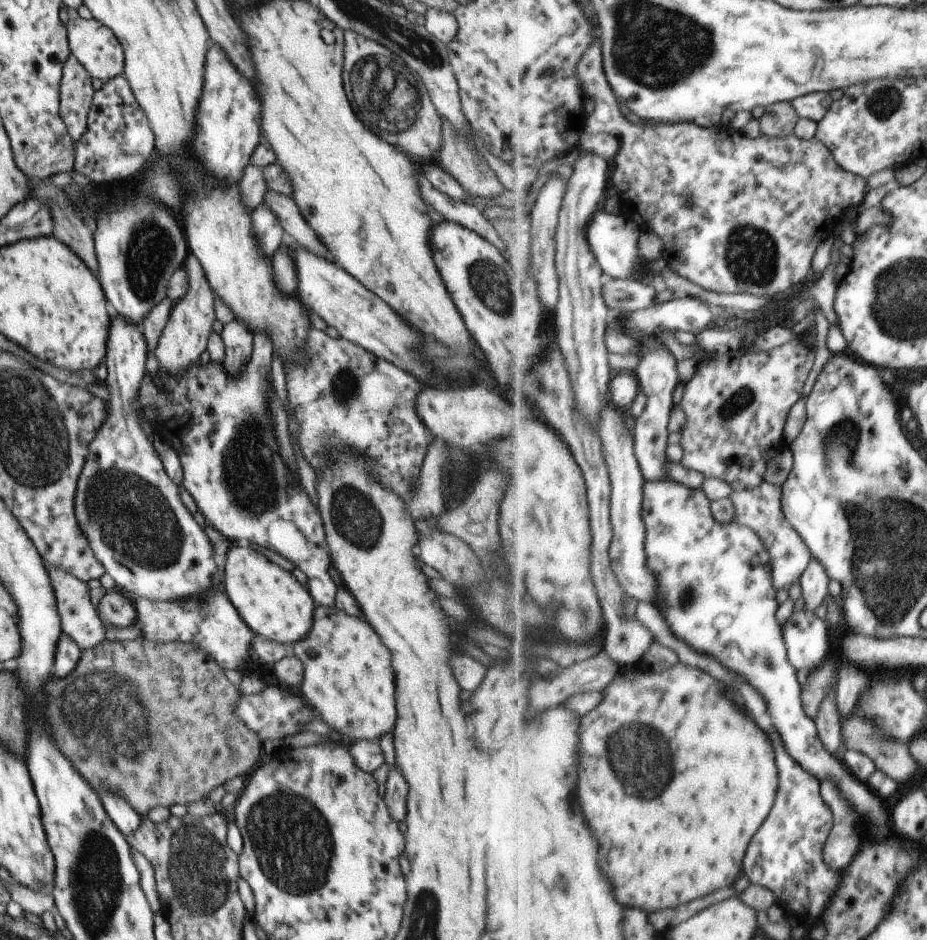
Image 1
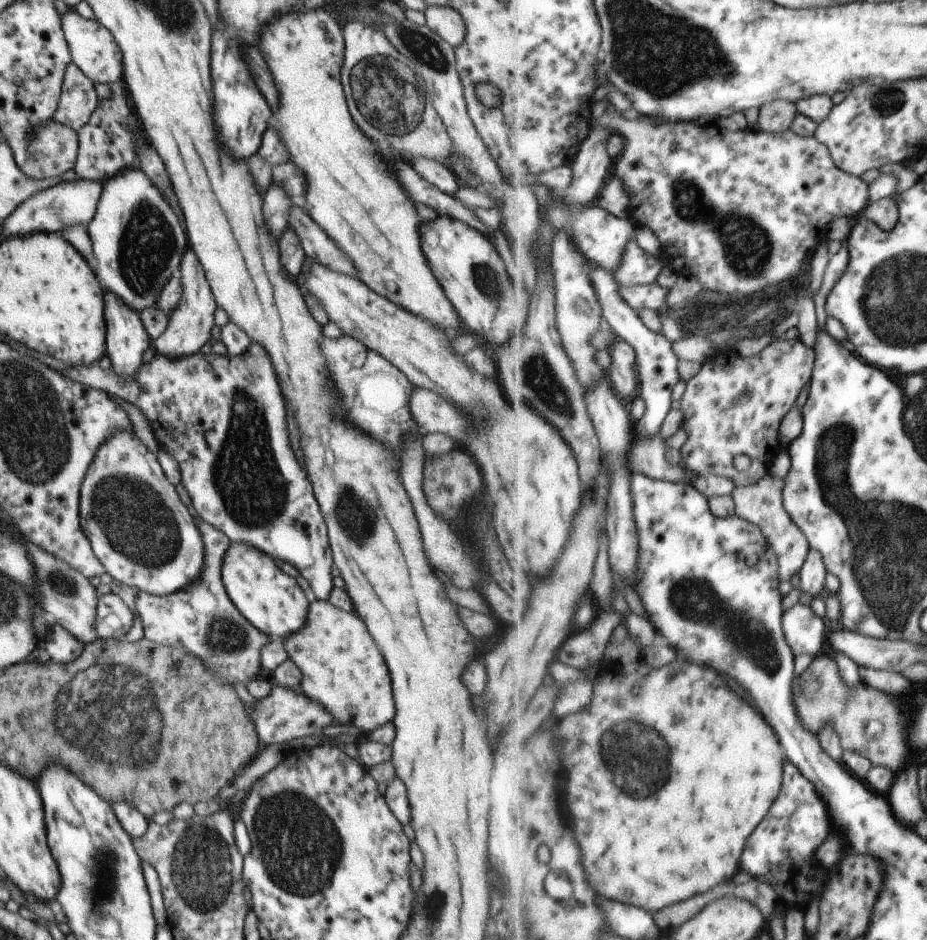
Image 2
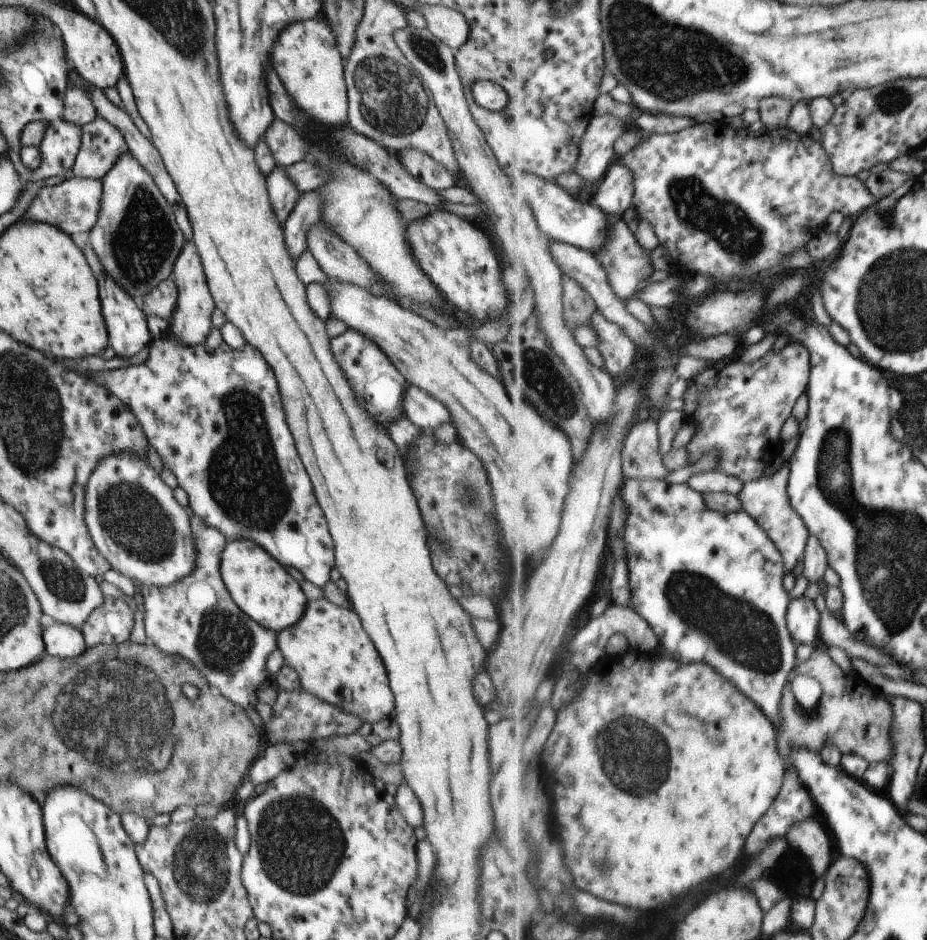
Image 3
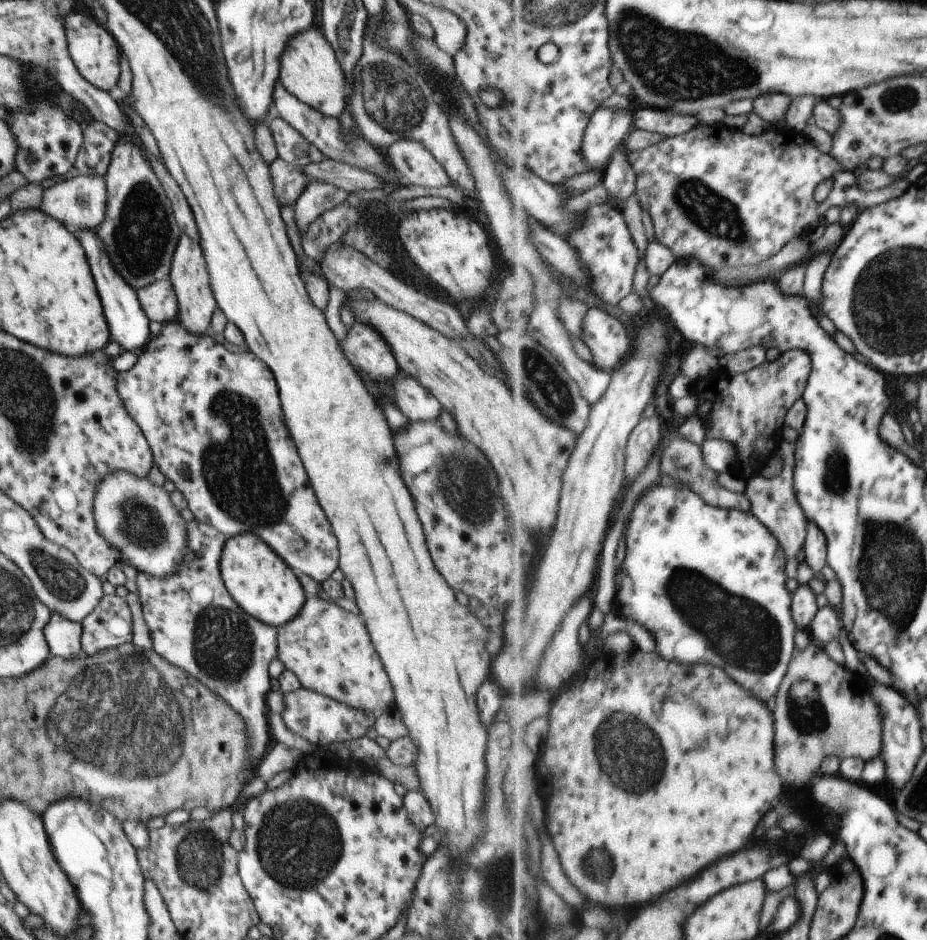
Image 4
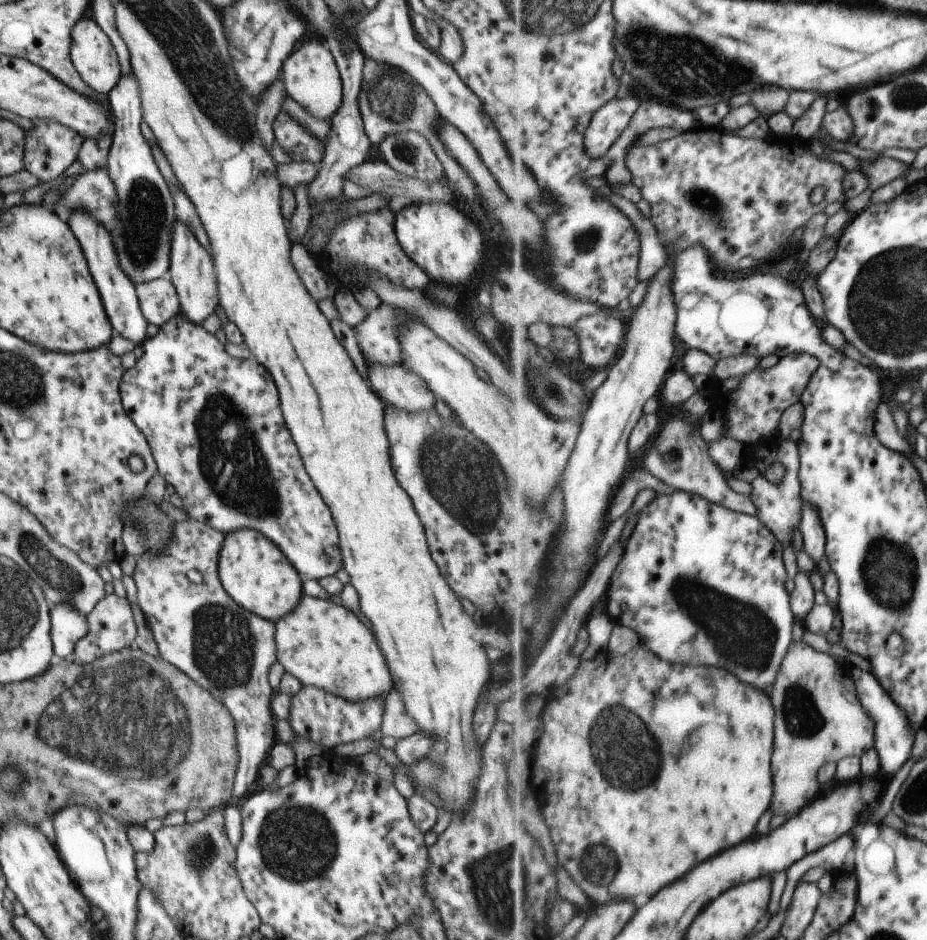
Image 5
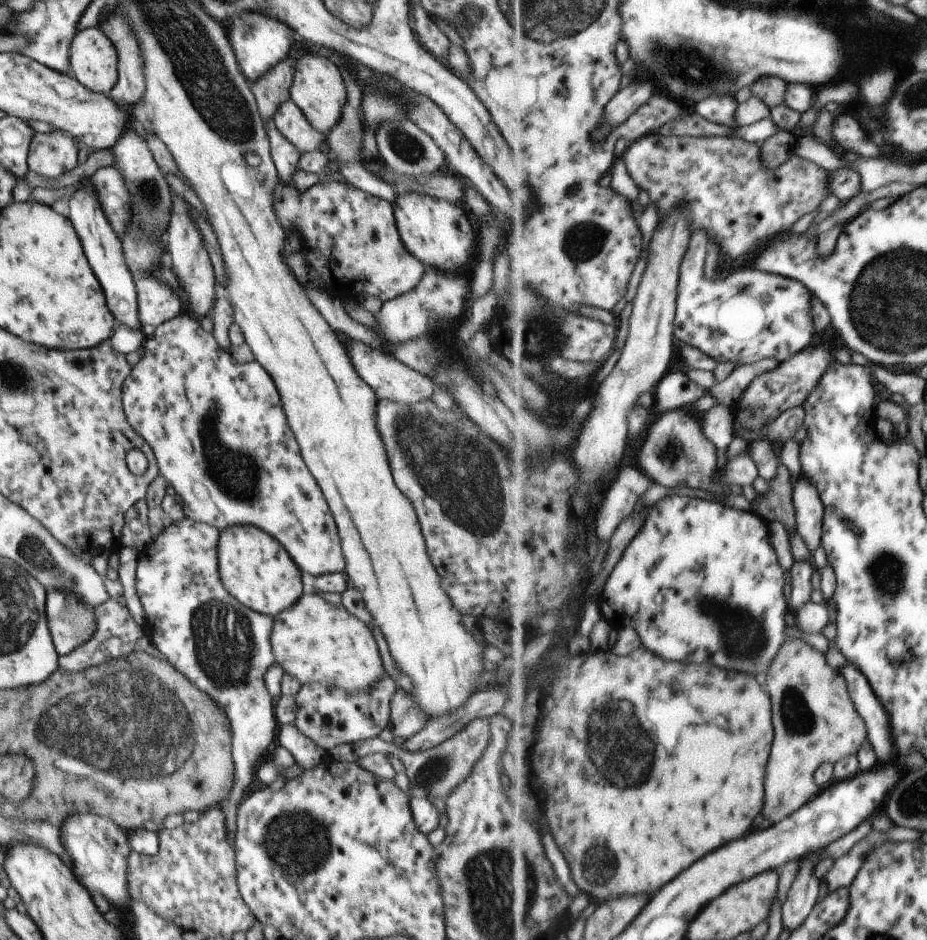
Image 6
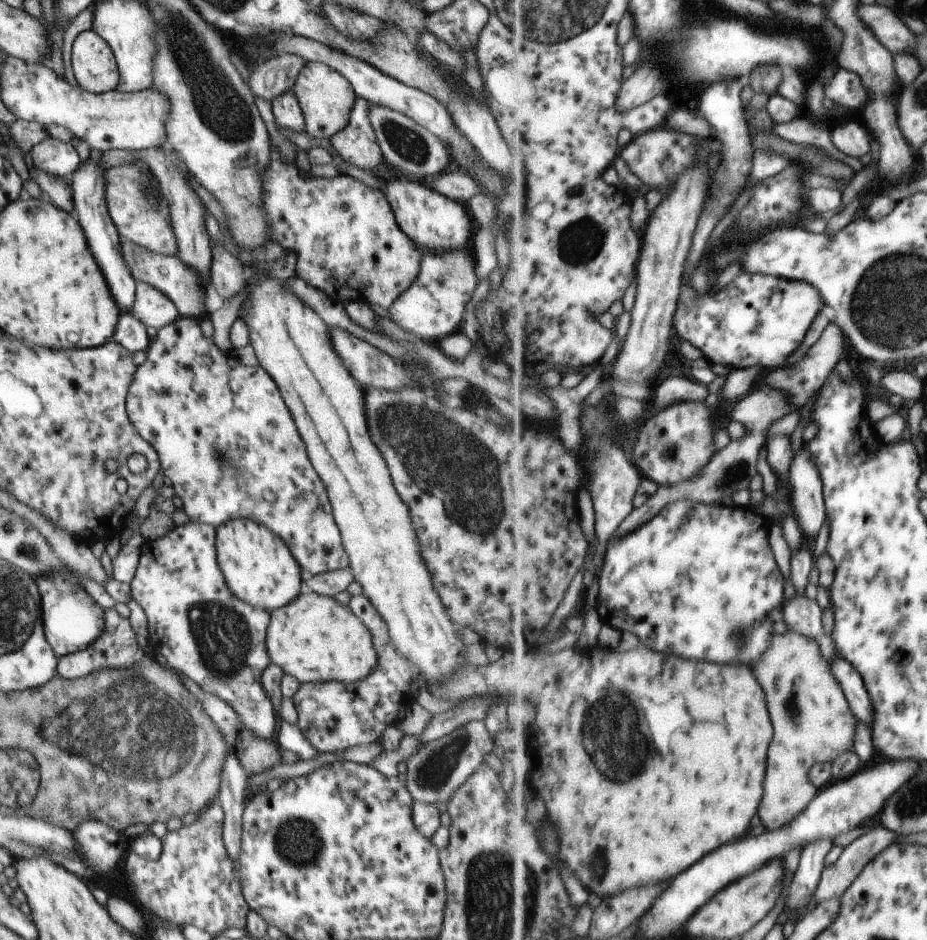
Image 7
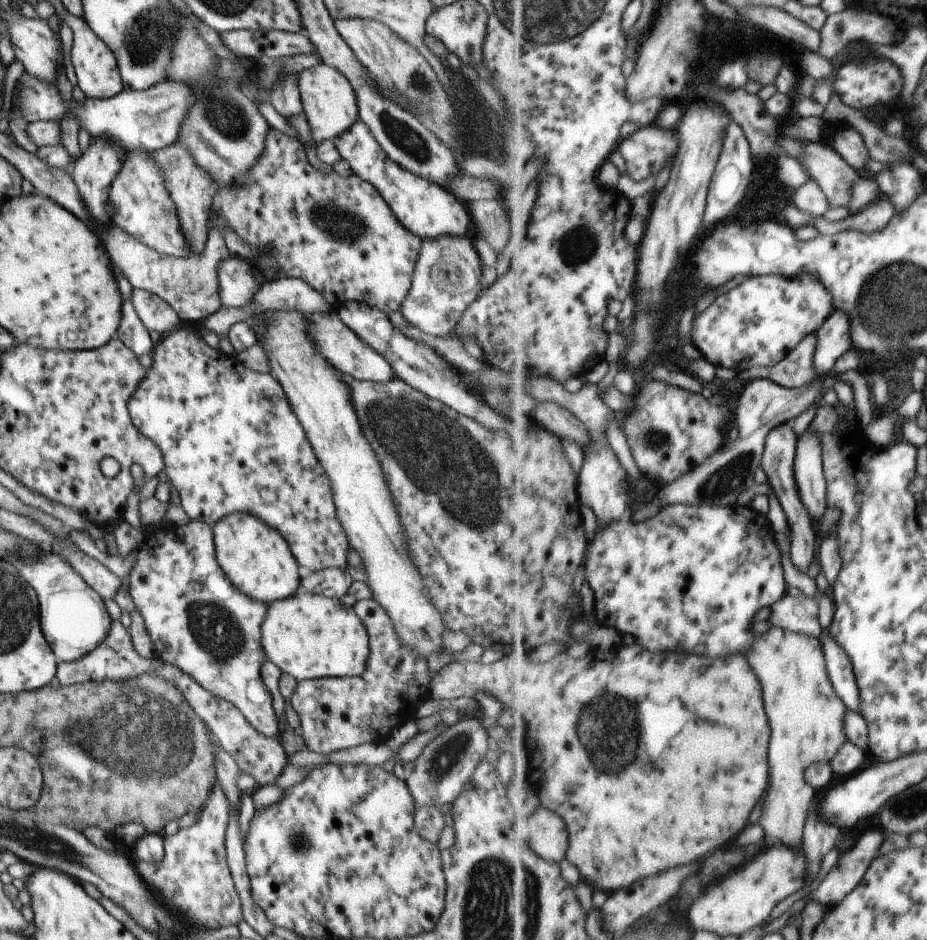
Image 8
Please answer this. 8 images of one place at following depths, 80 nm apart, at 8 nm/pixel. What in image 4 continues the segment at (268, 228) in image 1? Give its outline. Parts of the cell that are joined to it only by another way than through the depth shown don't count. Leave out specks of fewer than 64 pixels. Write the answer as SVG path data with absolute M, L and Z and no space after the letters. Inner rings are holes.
M277 158L269 167L269 180L271 186L275 190L275 196L279 200L279 204L291 204L293 206L296 199L301 194L303 186L307 184L305 174L301 172L301 168L291 166L283 160Z

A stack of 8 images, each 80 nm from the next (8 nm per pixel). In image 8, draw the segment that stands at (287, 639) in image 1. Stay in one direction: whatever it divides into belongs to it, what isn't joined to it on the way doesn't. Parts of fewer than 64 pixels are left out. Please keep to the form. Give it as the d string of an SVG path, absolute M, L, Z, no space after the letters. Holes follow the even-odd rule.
M249 513L228 514L211 529L217 564L241 594L266 604L295 594L299 586L298 564L289 545L276 530Z

